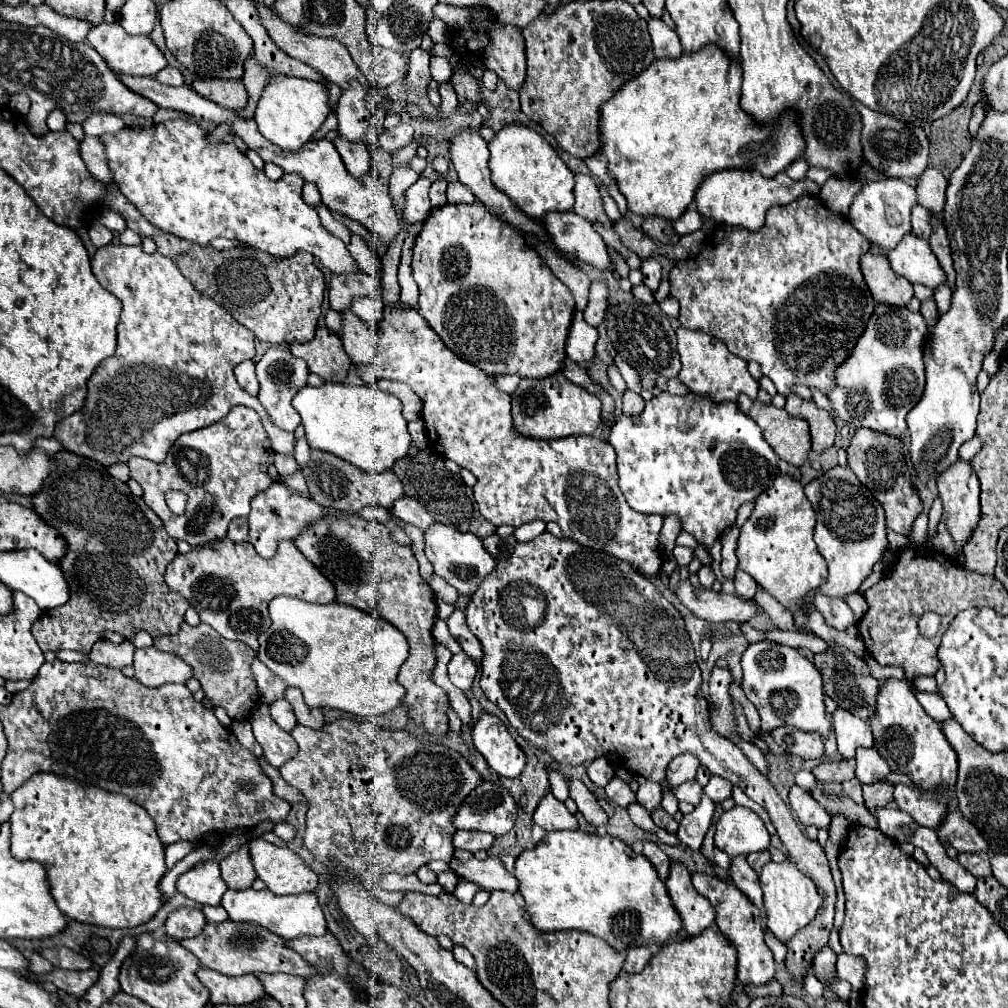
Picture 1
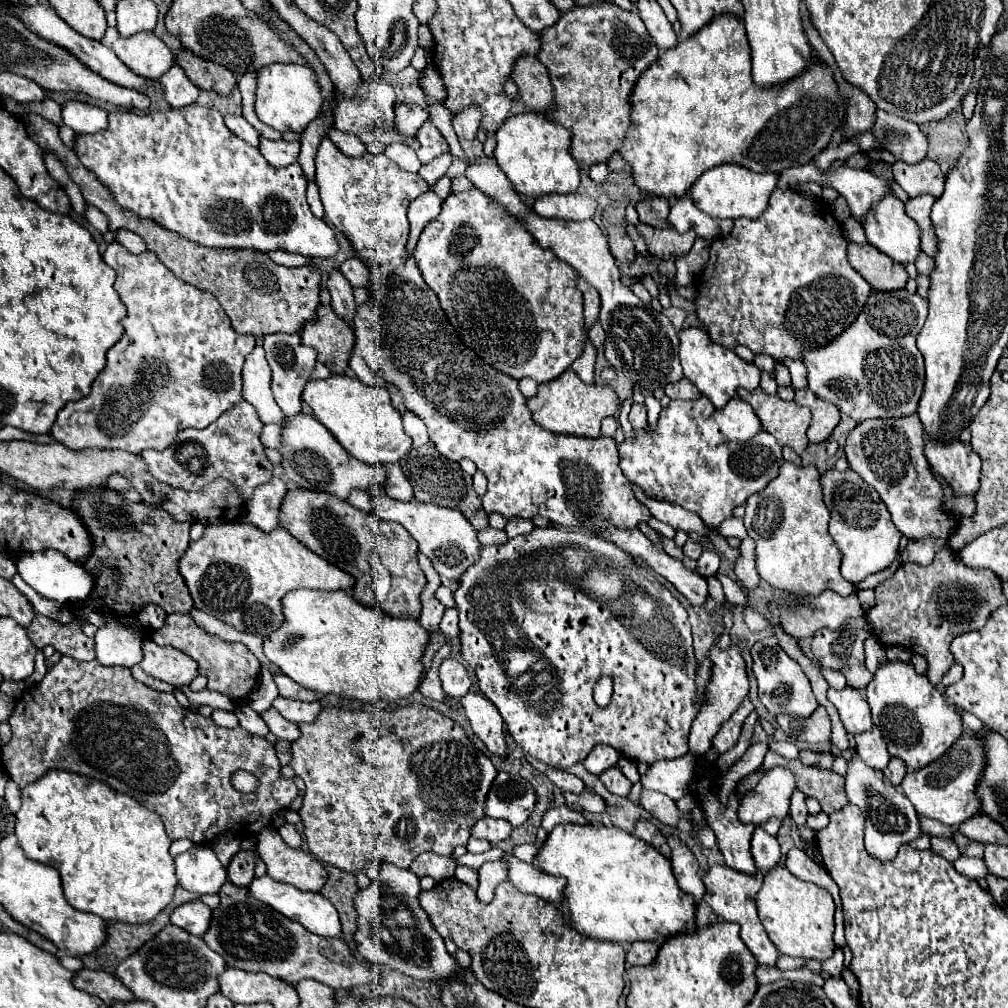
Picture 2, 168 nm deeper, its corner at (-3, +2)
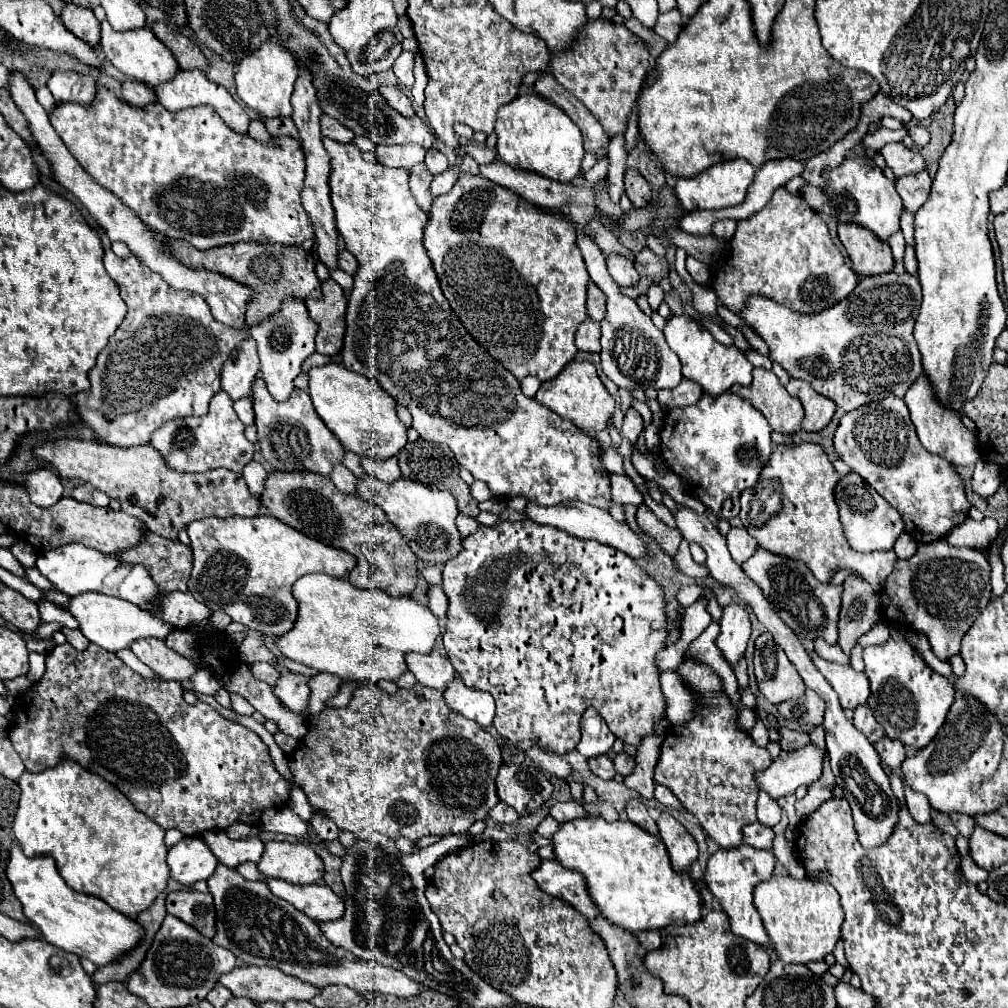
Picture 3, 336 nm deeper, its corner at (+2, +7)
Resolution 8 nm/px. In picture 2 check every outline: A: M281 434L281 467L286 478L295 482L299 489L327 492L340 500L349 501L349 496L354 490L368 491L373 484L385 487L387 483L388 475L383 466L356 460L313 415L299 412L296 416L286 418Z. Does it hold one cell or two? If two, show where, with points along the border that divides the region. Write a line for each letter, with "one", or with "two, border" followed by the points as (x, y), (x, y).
A: one

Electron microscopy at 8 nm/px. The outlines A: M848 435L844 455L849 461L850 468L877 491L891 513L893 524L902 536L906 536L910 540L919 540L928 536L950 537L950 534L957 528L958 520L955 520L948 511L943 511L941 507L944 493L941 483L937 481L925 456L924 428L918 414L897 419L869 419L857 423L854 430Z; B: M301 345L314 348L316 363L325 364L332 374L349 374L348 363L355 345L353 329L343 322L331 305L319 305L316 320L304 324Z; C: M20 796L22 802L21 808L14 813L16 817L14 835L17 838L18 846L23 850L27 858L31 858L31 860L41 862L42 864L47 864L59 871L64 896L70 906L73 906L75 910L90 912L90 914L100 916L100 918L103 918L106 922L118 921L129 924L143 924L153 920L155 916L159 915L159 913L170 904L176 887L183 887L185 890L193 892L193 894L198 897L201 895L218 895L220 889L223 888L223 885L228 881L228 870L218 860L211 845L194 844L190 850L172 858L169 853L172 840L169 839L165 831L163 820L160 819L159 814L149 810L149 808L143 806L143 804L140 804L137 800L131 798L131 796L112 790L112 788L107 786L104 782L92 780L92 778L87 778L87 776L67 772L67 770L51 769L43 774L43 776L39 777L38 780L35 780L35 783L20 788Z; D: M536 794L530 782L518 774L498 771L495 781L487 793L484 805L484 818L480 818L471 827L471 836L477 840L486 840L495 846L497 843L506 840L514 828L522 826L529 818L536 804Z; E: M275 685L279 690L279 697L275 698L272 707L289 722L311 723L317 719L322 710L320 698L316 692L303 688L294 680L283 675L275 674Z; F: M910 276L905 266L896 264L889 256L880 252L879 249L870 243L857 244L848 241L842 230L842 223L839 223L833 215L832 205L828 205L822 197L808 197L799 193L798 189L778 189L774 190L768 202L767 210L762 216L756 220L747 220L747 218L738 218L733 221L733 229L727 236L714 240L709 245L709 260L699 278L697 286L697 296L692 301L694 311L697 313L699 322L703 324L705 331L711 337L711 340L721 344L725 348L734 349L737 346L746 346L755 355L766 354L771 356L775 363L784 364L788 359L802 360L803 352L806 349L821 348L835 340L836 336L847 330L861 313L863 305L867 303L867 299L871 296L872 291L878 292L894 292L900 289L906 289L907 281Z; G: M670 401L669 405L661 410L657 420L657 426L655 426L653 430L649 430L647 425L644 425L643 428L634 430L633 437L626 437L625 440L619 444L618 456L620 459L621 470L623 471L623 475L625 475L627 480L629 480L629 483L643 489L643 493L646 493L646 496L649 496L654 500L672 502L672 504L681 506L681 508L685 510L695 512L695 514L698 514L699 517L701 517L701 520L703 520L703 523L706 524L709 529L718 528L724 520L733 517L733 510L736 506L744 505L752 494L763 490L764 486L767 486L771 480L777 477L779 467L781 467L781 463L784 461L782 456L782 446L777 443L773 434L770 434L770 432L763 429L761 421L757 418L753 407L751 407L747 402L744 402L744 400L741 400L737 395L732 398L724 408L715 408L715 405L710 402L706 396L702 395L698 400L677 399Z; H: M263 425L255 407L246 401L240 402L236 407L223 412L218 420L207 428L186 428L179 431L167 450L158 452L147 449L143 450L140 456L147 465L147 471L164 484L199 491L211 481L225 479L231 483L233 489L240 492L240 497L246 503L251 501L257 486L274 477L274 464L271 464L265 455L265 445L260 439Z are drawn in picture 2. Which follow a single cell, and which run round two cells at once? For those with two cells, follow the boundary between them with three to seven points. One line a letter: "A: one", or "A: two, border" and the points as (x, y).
A: one
B: one
C: two, border (174, 858), (175, 877), (179, 885)
D: two, border (484, 817), (504, 819), (514, 827)
E: two, border (279, 695), (291, 699), (318, 701)
F: two, border (850, 242), (846, 249), (847, 259), (872, 290)
G: one
H: one

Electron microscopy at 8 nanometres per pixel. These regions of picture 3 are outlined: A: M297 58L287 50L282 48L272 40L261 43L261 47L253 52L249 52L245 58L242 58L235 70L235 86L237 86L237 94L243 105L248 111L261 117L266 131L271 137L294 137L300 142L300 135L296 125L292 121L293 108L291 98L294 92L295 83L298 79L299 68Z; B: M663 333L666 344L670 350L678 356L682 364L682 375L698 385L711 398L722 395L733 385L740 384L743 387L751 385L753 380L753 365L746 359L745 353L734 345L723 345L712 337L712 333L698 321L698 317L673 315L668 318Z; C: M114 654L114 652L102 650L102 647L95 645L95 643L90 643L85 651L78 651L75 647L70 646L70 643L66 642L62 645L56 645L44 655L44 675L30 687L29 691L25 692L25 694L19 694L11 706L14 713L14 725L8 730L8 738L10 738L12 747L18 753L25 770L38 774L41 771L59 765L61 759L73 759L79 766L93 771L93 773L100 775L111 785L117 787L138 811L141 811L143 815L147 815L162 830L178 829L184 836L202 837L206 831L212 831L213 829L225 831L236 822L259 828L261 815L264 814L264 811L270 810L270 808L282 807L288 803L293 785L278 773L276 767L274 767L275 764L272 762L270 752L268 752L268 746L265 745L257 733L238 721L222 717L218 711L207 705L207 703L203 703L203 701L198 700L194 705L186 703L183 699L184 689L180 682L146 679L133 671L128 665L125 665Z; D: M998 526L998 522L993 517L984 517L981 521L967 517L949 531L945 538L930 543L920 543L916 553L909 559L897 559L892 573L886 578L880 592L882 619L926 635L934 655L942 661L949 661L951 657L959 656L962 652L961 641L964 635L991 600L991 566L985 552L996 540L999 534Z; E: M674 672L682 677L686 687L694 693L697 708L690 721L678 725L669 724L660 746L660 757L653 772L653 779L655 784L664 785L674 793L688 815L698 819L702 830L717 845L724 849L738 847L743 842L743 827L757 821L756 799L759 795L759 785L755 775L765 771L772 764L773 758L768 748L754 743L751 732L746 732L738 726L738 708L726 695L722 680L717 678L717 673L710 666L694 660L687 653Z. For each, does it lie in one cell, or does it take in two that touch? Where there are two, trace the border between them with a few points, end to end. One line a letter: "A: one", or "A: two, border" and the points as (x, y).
A: two, border (290, 117), (264, 116), (261, 118)
B: one
C: one
D: two, border (945, 538), (953, 546), (970, 546), (984, 552)
E: one

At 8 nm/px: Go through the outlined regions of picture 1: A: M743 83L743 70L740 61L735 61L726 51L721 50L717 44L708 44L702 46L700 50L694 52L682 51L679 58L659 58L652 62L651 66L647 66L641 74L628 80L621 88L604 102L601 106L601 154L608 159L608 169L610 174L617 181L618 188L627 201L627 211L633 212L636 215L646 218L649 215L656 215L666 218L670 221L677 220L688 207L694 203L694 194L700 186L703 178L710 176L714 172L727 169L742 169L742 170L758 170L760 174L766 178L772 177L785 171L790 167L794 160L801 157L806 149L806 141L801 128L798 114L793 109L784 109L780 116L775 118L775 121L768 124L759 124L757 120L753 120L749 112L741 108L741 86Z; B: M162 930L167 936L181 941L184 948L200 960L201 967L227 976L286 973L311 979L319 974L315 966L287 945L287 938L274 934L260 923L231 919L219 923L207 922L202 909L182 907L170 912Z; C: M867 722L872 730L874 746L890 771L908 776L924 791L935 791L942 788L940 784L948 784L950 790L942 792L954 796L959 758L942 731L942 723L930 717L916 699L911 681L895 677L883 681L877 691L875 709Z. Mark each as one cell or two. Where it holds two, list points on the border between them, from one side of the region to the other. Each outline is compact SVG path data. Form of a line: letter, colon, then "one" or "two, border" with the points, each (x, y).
A: one
B: two, border (207, 922), (199, 933), (180, 940)
C: one

